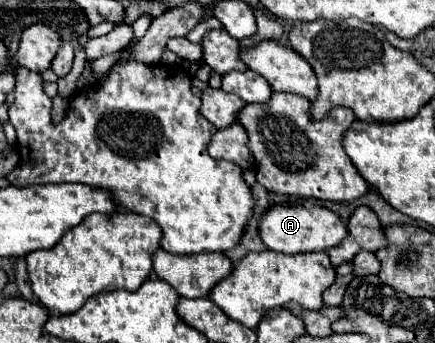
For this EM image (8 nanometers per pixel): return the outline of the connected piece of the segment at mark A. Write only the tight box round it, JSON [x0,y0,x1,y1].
[260,201,348,255]

